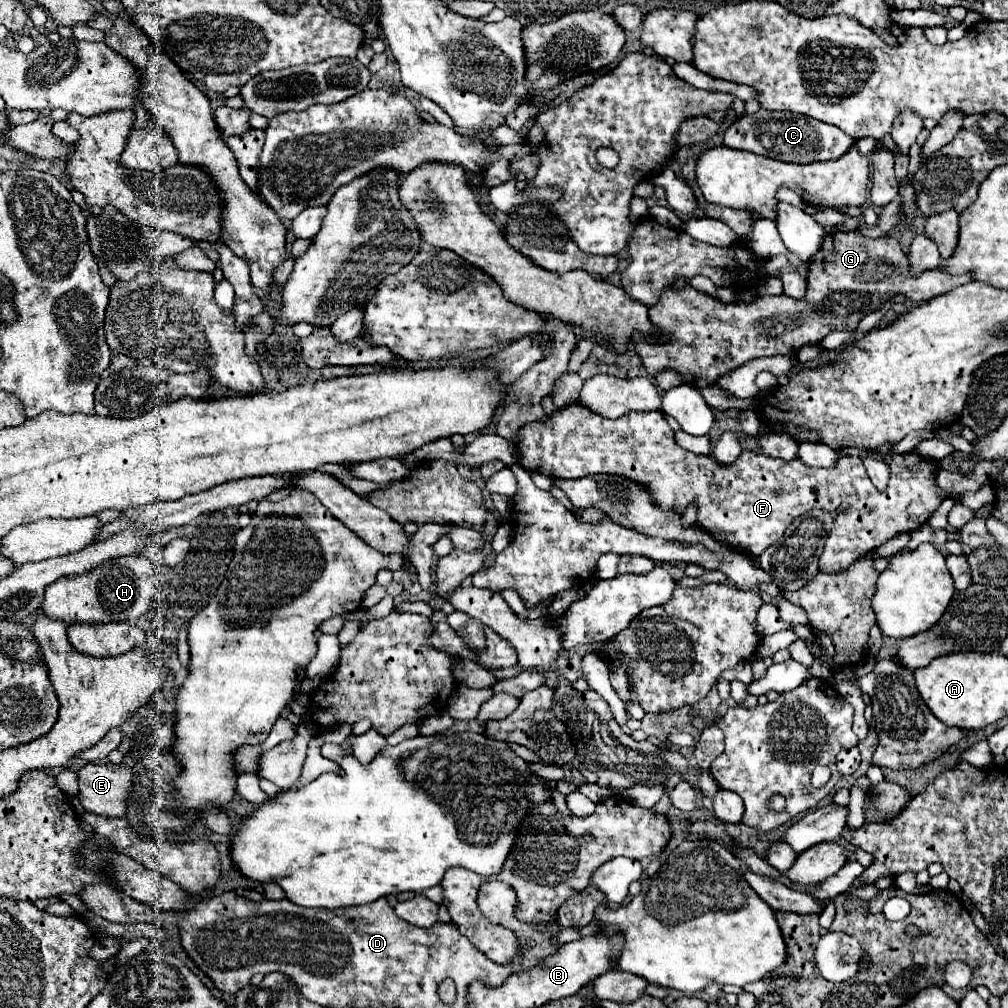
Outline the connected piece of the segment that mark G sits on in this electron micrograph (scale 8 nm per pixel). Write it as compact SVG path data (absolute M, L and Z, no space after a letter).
M837 231L829 233L825 241L821 243L821 249L817 251L817 257L809 259L809 271L807 271L807 293L803 299L793 299L787 295L763 295L755 299L751 305L747 303L721 303L719 299L713 299L691 285L685 285L683 289L665 287L659 295L659 301L651 307L649 319L659 329L665 329L671 333L669 343L663 345L651 345L645 343L641 335L635 335L635 353L641 357L643 367L651 377L655 377L659 371L673 369L677 371L689 385L695 389L713 385L721 373L727 373L729 369L735 369L737 365L743 365L745 361L757 359L757 357L773 357L773 355L785 355L791 357L793 351L797 351L803 345L815 345L821 343L831 331L855 331L859 321L865 317L867 307L877 311L883 303L887 303L893 295L905 295L911 301L929 301L941 293L947 293L949 289L955 289L963 283L973 281L969 273L965 275L949 275L941 267L933 269L929 273L921 273L921 277L909 277L909 261L907 255L901 251L901 245L897 239L885 235L879 239L869 239L855 231Z

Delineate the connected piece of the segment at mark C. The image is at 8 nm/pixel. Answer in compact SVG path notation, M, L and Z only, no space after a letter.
M761 109L755 115L739 117L731 127L727 127L723 135L725 135L723 139L725 147L743 149L757 155L767 155L777 161L801 163L801 165L839 159L855 143L847 133L841 133L841 129L827 125L823 121L817 121L813 117L805 117L789 111L765 111L765 109Z

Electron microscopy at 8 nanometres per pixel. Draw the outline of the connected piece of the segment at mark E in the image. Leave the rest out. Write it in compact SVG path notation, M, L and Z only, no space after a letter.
M87 763L77 771L79 777L79 799L85 811L103 815L103 817L123 817L125 815L125 801L133 787L133 769L127 765L113 765L113 763Z

